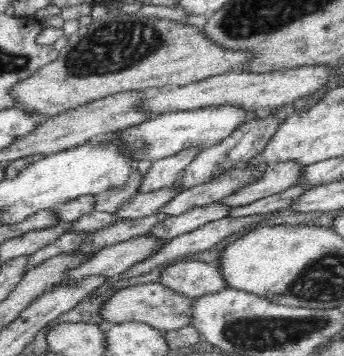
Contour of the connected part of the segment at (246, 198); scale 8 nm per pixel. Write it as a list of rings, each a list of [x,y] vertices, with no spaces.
[[[294,160],[268,164],[262,170],[260,179],[240,188],[228,198],[222,199],[221,203],[229,205],[229,209],[234,209],[234,207],[244,207],[258,199],[285,191],[298,183],[304,167],[304,164],[294,162]]]

